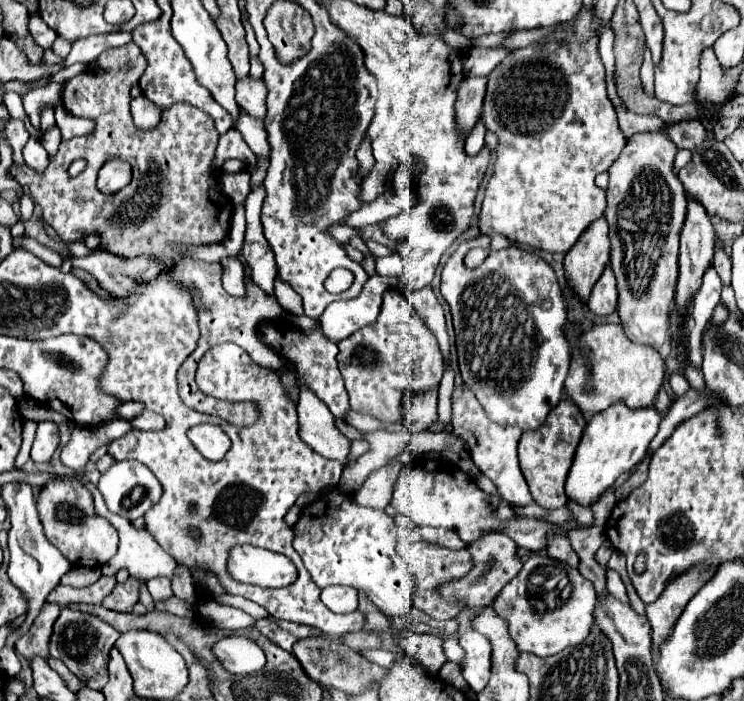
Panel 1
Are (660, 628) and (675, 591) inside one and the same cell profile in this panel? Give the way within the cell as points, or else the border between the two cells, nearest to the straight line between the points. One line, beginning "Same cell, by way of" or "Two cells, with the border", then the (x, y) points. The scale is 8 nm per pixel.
Same cell, by way of (660, 610)

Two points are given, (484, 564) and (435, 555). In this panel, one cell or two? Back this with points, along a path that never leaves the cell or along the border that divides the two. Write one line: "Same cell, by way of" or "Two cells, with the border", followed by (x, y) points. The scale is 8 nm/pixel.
Two cells, with the border (464, 608), (463, 602), (446, 600), (440, 590), (442, 590), (443, 585), (463, 579), (474, 567), (473, 558), (466, 548)

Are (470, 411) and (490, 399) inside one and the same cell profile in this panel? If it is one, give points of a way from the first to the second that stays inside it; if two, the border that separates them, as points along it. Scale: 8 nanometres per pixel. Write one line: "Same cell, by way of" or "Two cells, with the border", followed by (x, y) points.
Two cells, with the border (464, 384), (467, 384), (467, 387), (473, 390), (473, 393), (477, 396), (479, 403), (483, 406), (487, 417), (491, 421), (499, 425), (519, 427)

